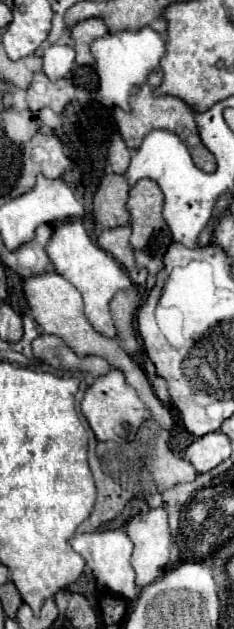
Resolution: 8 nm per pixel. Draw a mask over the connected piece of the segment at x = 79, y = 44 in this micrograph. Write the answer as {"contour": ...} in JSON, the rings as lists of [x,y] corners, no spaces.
{"contour":[[[90,18],[90,20],[82,20],[78,22],[74,28],[72,28],[72,48],[76,52],[76,64],[78,66],[90,66],[94,64],[94,58],[90,54],[90,44],[104,36],[108,32],[106,24],[100,20],[100,18]]]}

